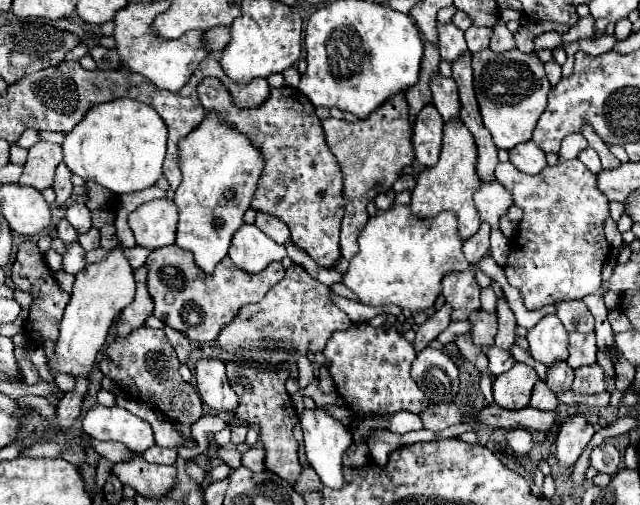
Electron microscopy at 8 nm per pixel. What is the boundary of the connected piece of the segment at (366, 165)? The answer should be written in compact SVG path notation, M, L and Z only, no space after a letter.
M396 93L384 105L370 113L364 121L340 121L340 119L324 119L324 133L330 151L334 153L336 161L342 167L344 175L344 219L342 219L342 233L340 233L340 251L346 261L350 261L358 253L358 235L368 221L366 205L378 193L386 193L392 189L394 181L398 179L400 171L414 161L412 149L412 125L408 117L408 103L404 93Z

